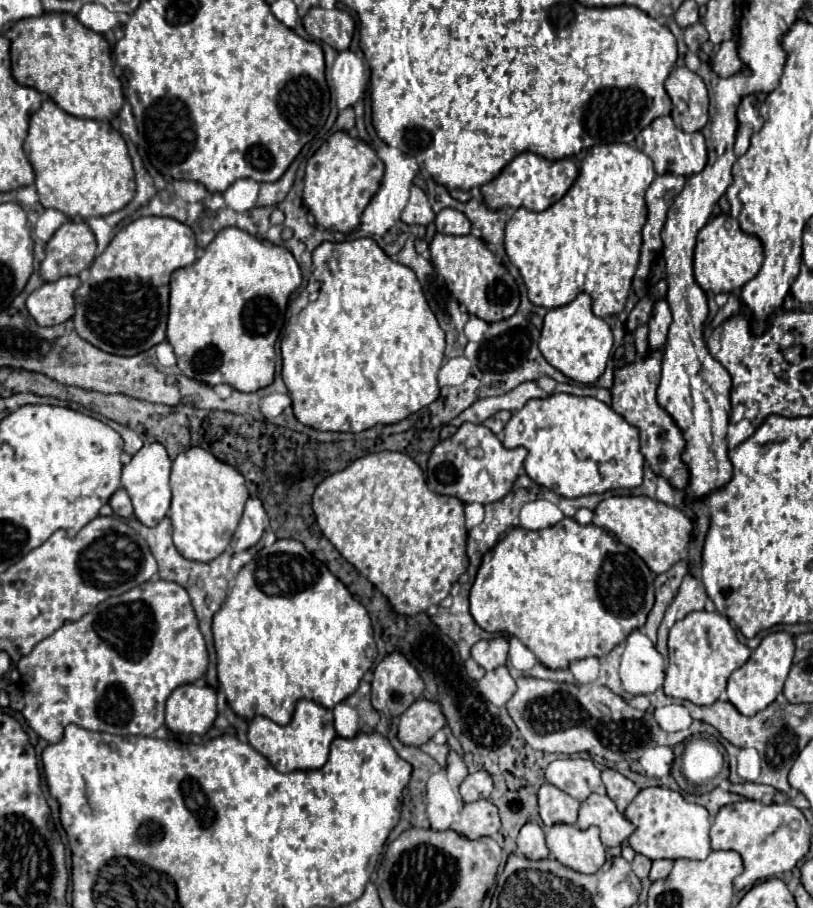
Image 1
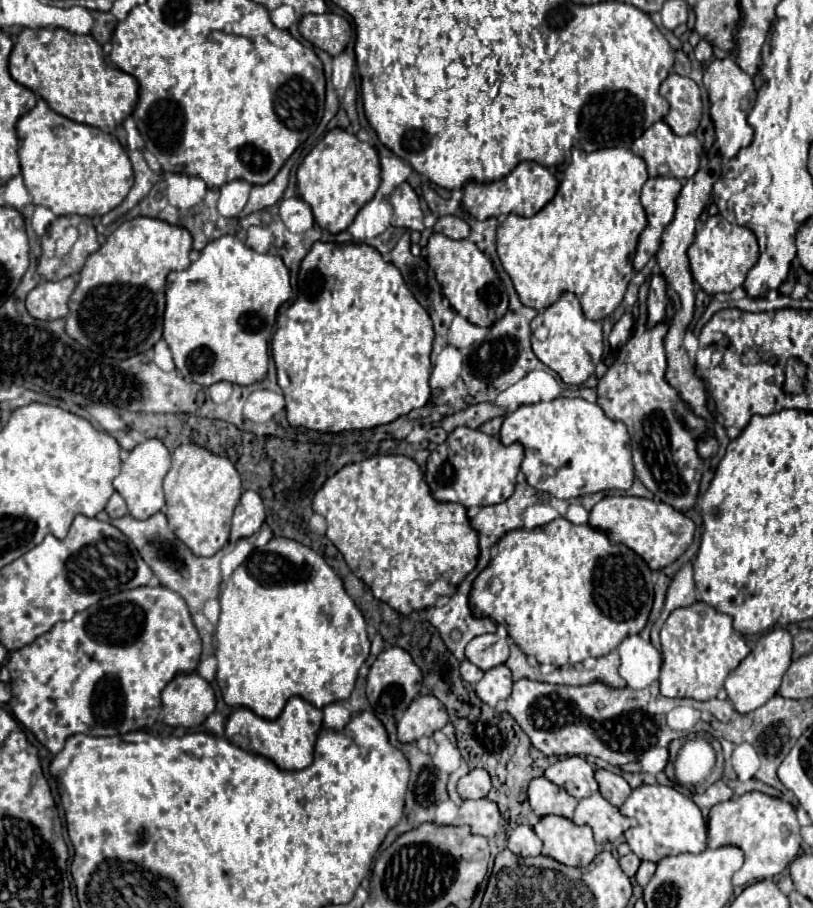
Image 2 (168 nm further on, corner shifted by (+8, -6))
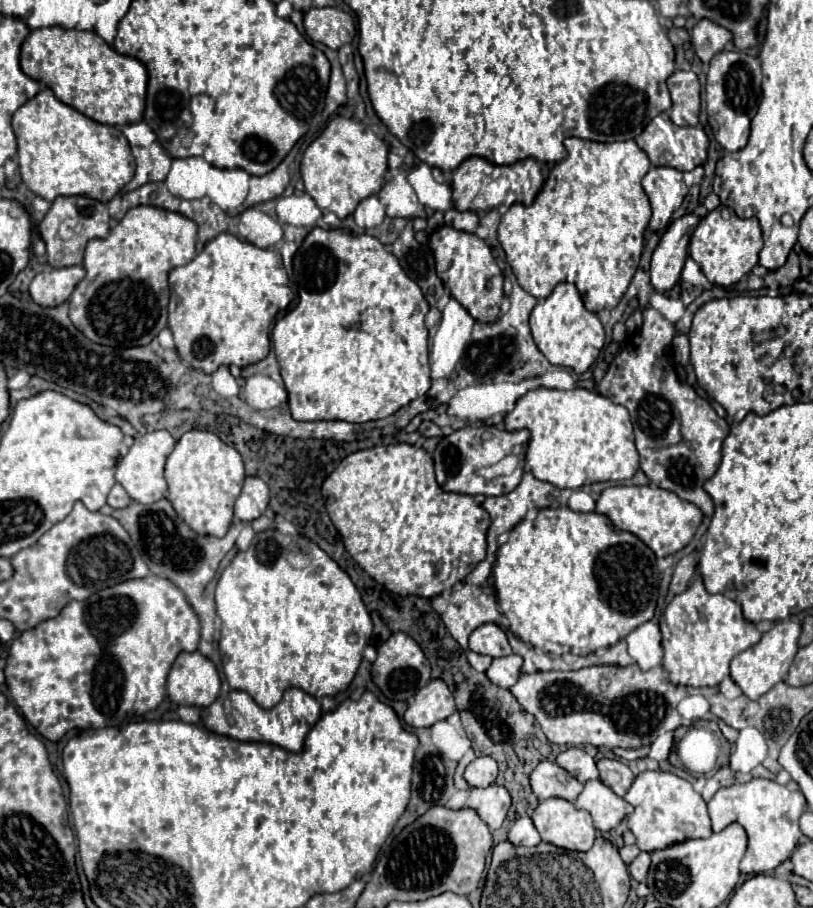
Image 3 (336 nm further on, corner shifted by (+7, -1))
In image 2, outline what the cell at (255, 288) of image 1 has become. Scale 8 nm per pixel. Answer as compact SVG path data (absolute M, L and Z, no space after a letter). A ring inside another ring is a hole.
M234 235L210 241L200 259L184 271L172 271L166 281L164 341L168 343L178 373L198 385L228 381L232 385L260 383L268 373L268 341L272 337L278 307L290 299L290 271L278 255L256 253Z

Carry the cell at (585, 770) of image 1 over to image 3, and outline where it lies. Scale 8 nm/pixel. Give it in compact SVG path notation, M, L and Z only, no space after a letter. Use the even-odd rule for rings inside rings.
M569 748L561 752L555 760L561 768L565 768L571 776L575 776L579 782L587 782L593 778L599 778L595 758L587 754L583 748Z

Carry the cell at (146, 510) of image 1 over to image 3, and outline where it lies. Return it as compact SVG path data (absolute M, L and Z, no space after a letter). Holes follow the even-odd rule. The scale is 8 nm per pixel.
M155 430L149 432L141 438L137 438L133 442L133 446L129 448L127 456L117 464L117 482L127 490L127 494L141 504L153 504L157 500L161 500L167 492L167 482L163 478L163 466L167 456L173 452L175 448L175 440L167 430Z

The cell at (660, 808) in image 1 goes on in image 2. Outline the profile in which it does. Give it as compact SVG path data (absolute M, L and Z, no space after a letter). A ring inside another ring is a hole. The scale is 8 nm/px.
M642 785L632 791L632 795L620 807L624 817L636 819L636 825L630 827L624 837L632 853L642 861L660 861L670 855L682 853L702 853L706 849L706 821L696 809L696 803L672 787L664 785Z

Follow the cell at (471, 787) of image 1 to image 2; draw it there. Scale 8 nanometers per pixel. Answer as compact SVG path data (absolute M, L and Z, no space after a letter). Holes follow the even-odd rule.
M472 769L458 781L458 795L462 799L484 799L490 791L490 777L486 769Z

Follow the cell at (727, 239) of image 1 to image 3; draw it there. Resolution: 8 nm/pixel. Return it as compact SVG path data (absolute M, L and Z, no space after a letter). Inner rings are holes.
M719 206L711 210L695 228L689 244L689 254L701 266L703 274L711 284L731 286L739 282L759 260L759 250L763 248L761 228L757 218L739 218L731 208Z

